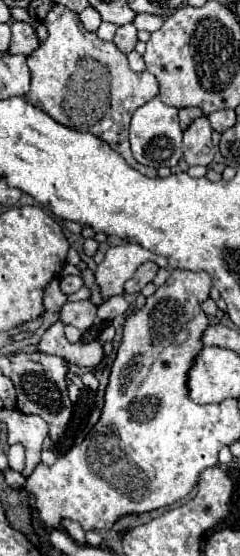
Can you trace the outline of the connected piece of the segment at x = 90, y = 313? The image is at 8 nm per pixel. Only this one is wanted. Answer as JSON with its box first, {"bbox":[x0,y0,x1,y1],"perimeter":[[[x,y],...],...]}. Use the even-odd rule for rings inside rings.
{"bbox":[59,300,97,330],"perimeter":[[[81,300],[81,302],[67,302],[61,312],[59,320],[63,324],[71,324],[79,330],[87,330],[95,324],[97,320],[97,306],[91,304],[91,300]]]}

